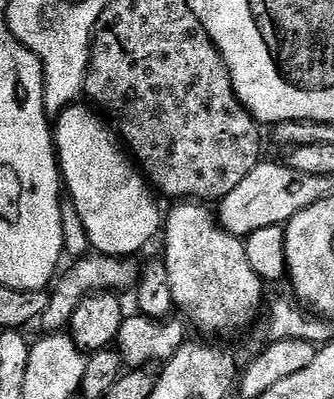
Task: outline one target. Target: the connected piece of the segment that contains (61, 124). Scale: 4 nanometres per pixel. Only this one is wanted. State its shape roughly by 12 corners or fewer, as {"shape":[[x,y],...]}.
{"shape":[[93,108],[52,129],[91,250],[130,259],[159,198]]}

